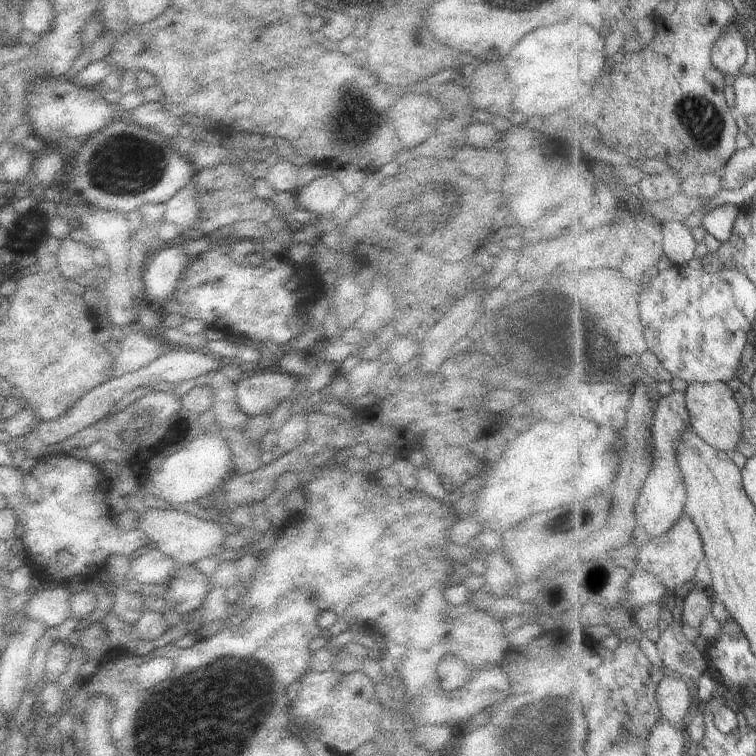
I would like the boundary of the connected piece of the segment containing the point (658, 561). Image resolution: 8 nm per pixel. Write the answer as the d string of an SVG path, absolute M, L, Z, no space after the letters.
M684 516L668 533L644 540L642 552L638 554L636 560L636 568L632 572L635 574L638 570L646 570L658 574L669 590L674 590L694 580L702 560L706 560L706 540L702 538L702 532L694 524L694 518Z

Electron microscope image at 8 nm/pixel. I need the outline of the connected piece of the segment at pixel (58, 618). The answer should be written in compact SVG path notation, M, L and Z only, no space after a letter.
M66 587L34 591L32 599L25 604L24 615L44 622L49 628L56 628L72 617L70 606L72 592Z

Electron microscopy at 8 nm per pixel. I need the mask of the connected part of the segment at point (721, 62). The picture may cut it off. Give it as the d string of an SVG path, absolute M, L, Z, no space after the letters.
M740 23L729 27L713 50L713 61L718 70L734 77L742 75L742 67L748 60L747 35Z

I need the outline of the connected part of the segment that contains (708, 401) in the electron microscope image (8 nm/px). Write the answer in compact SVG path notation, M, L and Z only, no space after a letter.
M725 382L691 383L686 391L694 430L712 446L731 454L741 445L745 434L745 411L736 402L734 393L734 389Z

